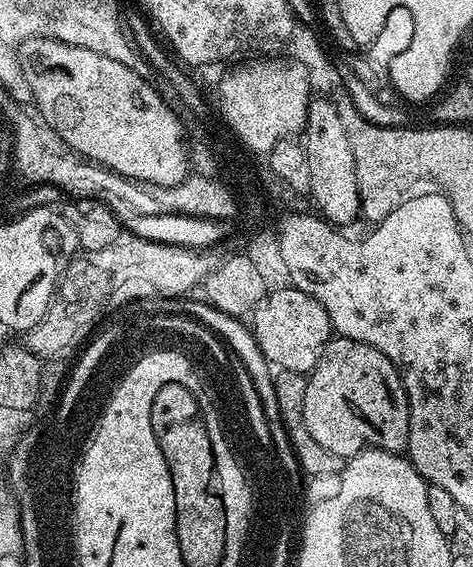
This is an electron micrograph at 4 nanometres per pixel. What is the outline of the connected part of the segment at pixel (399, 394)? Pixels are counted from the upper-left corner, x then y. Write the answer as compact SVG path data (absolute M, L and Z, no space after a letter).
M335 335L324 346L318 365L308 374L304 390L304 422L312 438L316 438L316 442L320 442L320 446L333 456L349 458L367 448L401 453L410 433L410 403L397 368L391 360L384 358L384 354L380 354L380 350L364 342Z

